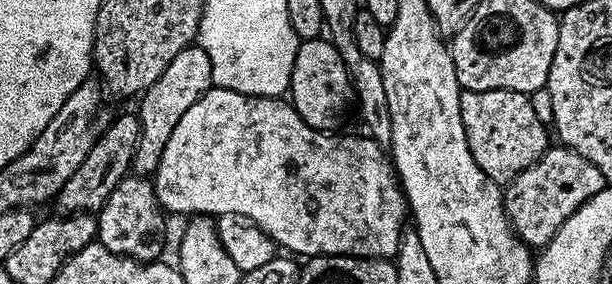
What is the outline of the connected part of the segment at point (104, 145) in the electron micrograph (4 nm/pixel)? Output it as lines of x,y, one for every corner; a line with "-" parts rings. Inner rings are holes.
139,114
120,115
113,123
109,122
102,134
96,138
94,149
90,149
90,153
86,153
86,161
82,161
82,165
78,165
78,169
74,169
74,177
70,177
70,181
66,181
66,185
62,185
62,189
56,195
54,206
60,210
57,212
64,215
99,213
102,205
106,205
110,193
114,193
117,185
125,175
129,174
139,140

